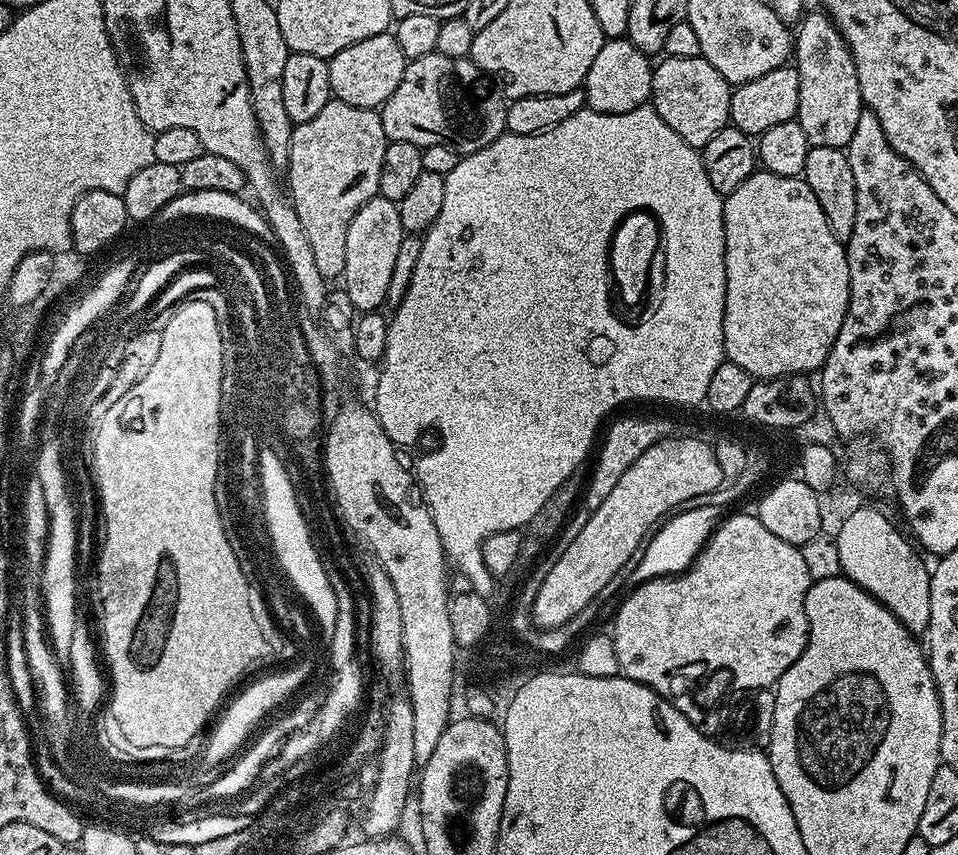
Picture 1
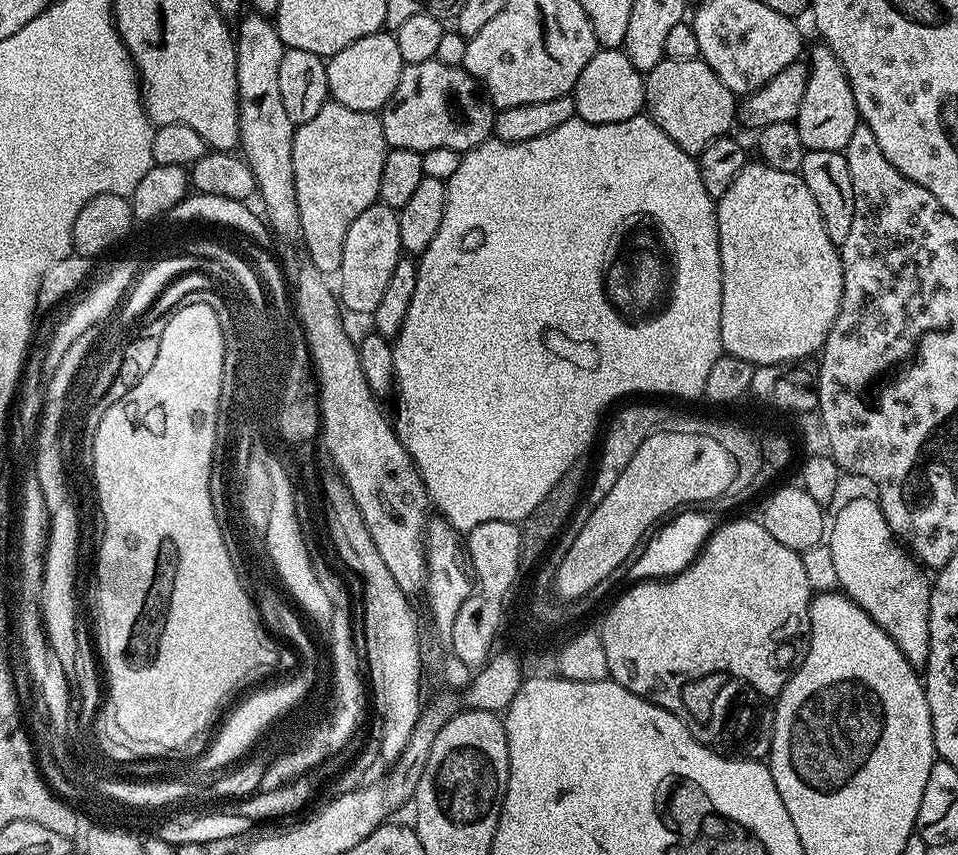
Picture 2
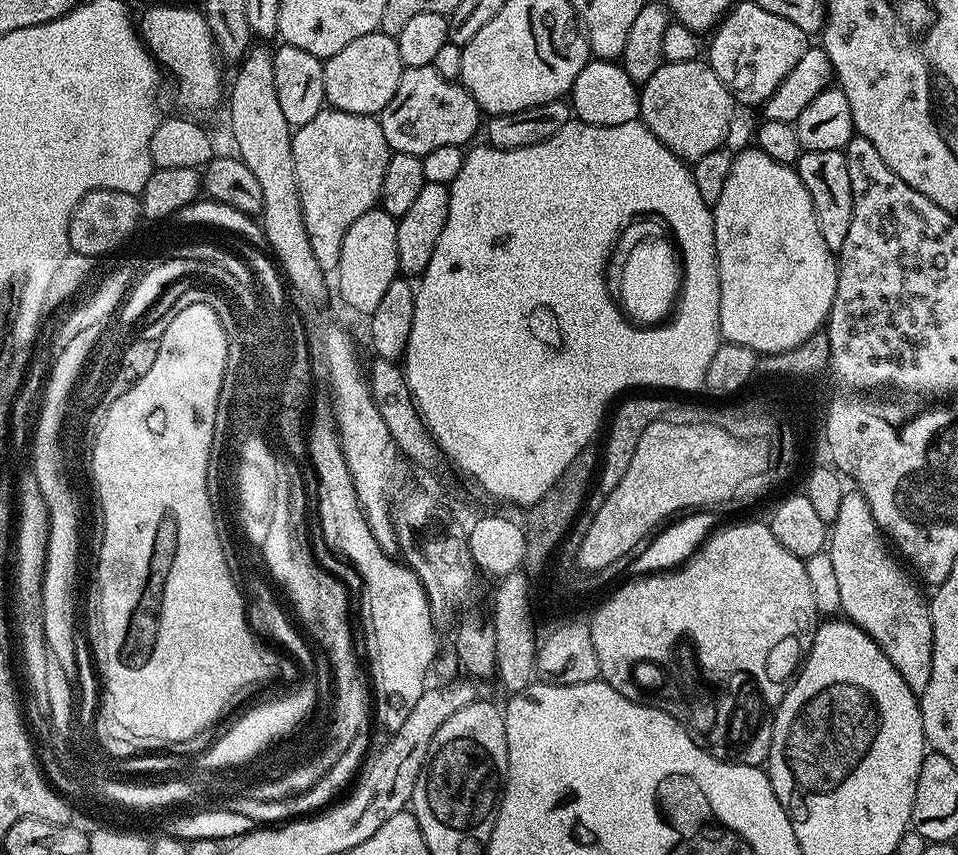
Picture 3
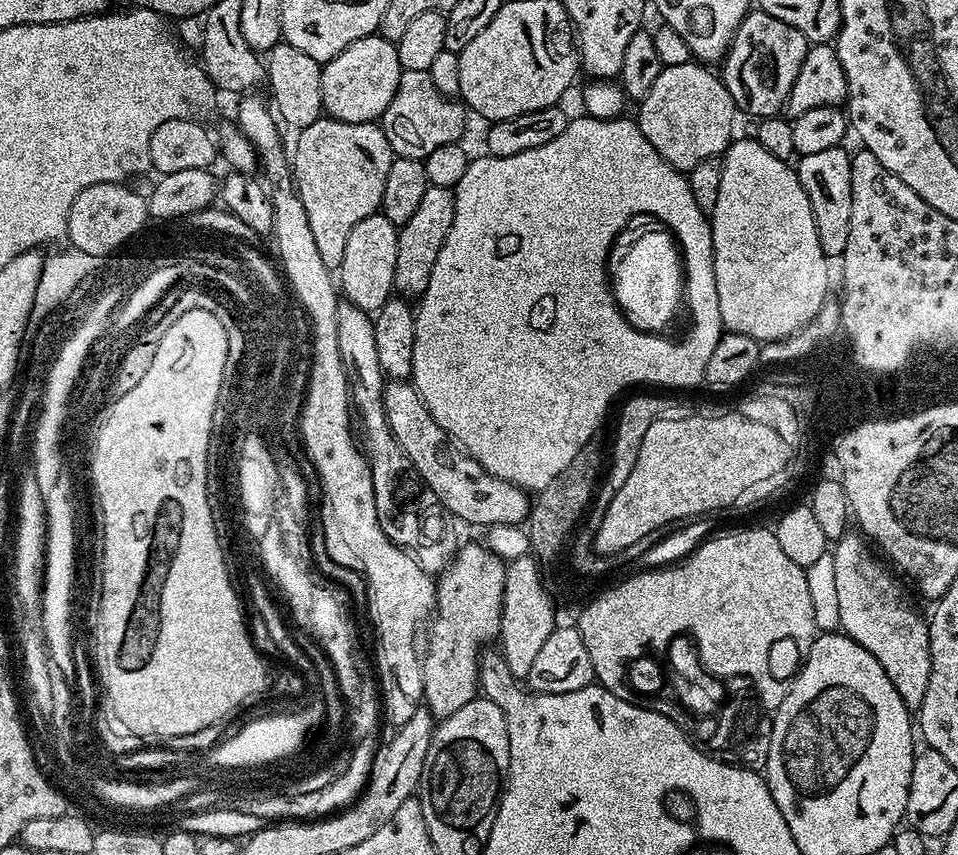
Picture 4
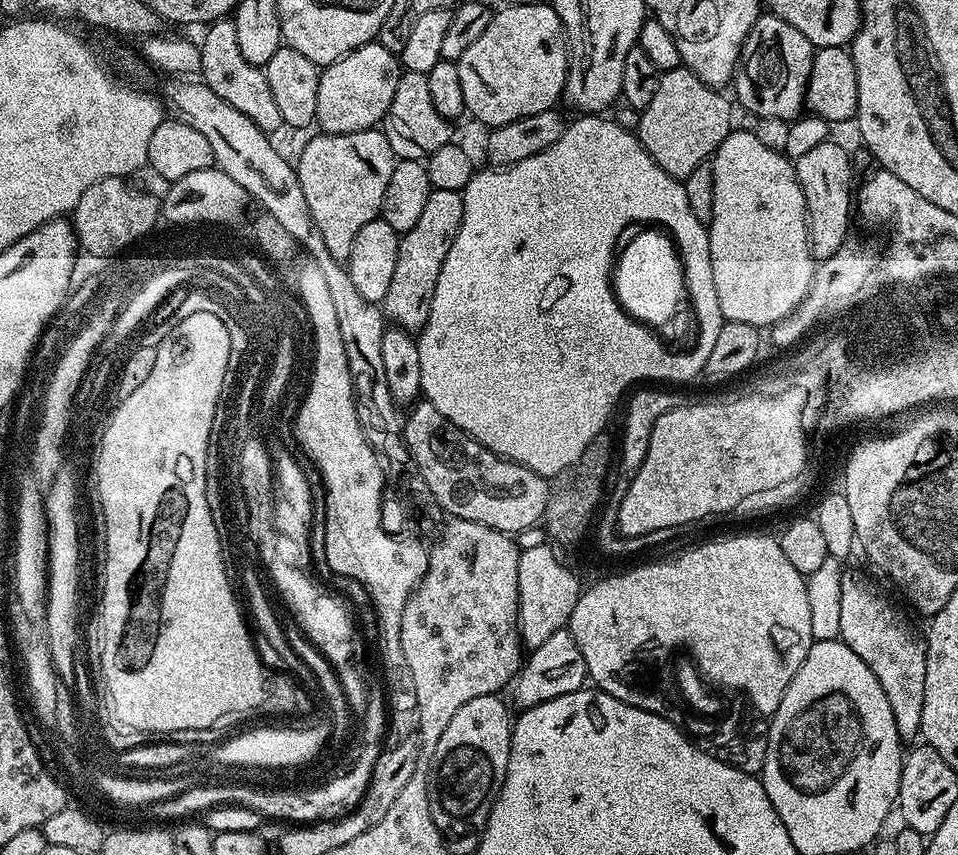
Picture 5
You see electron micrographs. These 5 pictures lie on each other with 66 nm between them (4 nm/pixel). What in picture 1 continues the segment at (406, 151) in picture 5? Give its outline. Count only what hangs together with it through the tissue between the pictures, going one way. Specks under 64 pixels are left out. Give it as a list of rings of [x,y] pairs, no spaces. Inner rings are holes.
[[[437,51],[422,54],[422,58],[414,58],[405,63],[398,90],[394,90],[394,94],[390,94],[388,101],[379,109],[382,130],[386,130],[389,141],[410,142],[418,145],[421,150],[430,146],[450,146],[461,154],[477,152],[490,146],[490,142],[494,142],[506,132],[506,110],[509,101],[505,93],[495,86],[497,87],[493,77],[483,72],[469,57],[446,58],[446,54]]]

